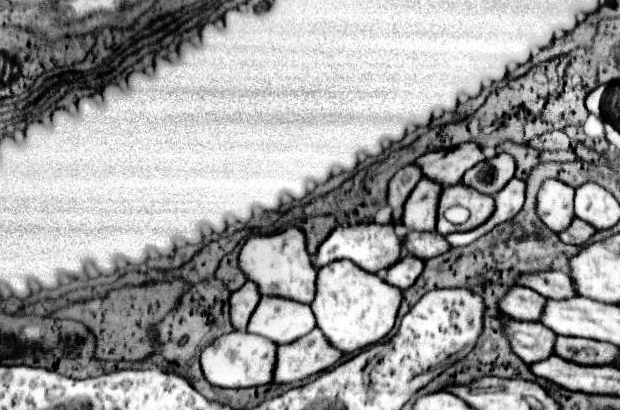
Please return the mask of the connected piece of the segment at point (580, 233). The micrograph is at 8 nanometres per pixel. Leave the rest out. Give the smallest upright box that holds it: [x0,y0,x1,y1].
[559,218,597,246]

